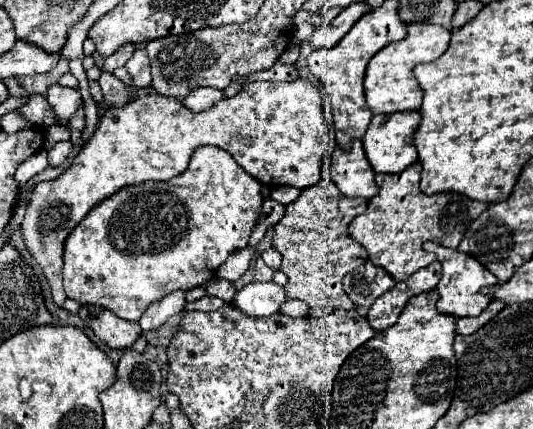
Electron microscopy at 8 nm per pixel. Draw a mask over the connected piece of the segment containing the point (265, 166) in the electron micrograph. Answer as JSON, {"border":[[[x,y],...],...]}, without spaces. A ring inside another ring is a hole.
{"border":[[[299,78],[295,82],[251,82],[233,98],[225,98],[205,112],[191,112],[181,104],[181,100],[173,100],[171,96],[167,98],[161,94],[147,94],[143,98],[131,100],[127,106],[109,108],[103,114],[95,134],[77,154],[73,166],[57,180],[41,182],[35,186],[25,212],[25,220],[21,224],[27,250],[41,264],[57,306],[63,306],[63,300],[67,298],[63,292],[61,276],[63,242],[73,232],[73,228],[89,214],[91,208],[95,208],[117,190],[147,180],[171,180],[173,176],[181,174],[189,166],[189,160],[199,146],[217,146],[227,150],[247,174],[265,186],[295,186],[301,190],[309,188],[321,180],[319,166],[323,152],[329,146],[329,128],[323,116],[323,96],[311,82]]]}

